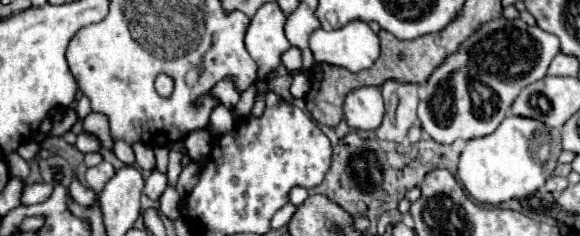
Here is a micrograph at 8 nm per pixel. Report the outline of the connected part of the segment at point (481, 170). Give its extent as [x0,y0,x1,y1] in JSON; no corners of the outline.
[458,115,562,207]

